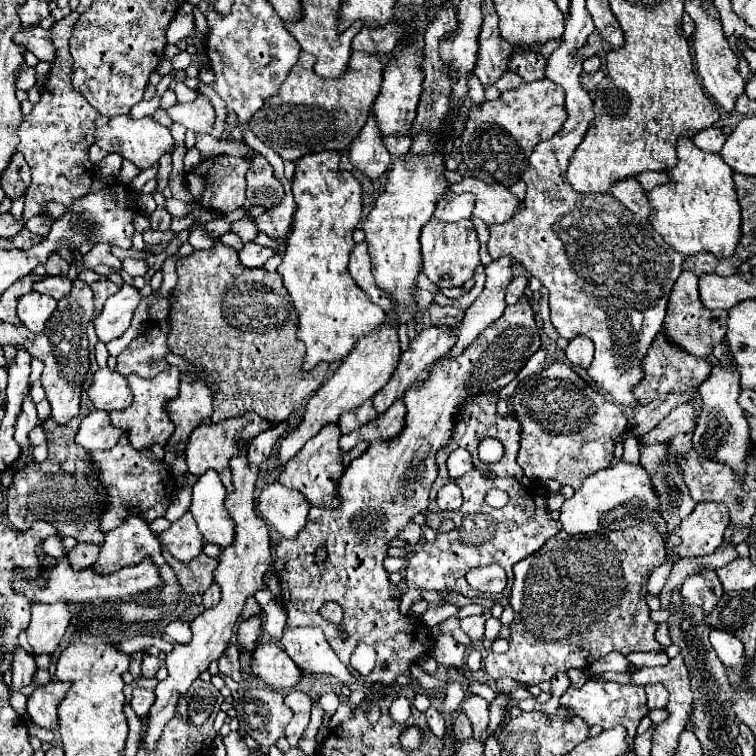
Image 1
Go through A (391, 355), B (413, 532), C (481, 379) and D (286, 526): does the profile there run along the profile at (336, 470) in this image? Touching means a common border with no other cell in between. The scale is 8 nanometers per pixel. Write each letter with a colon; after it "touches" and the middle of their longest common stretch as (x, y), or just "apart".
A: touches (307, 441)
B: apart
C: touches (338, 482)
D: touches (296, 490)

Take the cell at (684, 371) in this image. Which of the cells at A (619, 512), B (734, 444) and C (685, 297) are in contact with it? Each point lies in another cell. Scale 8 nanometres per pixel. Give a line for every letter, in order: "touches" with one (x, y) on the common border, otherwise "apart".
A: apart
B: touches (706, 378)
C: touches (685, 350)

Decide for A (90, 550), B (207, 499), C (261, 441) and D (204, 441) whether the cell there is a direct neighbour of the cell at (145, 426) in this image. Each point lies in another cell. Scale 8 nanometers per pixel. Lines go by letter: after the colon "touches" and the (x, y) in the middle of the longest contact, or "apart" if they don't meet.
A: apart
B: apart
C: apart
D: apart

